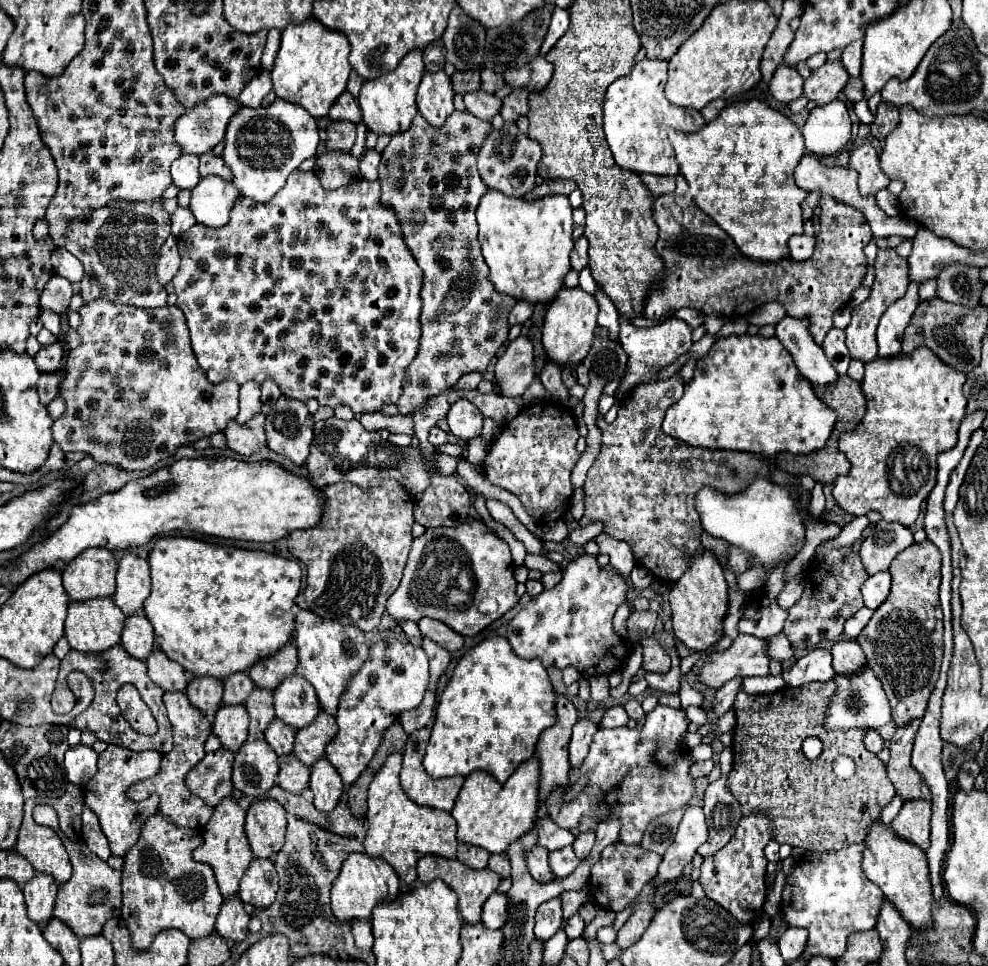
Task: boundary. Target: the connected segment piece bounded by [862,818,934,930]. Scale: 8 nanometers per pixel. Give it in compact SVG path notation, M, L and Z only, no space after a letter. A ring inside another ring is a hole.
M880 818L868 826L864 846L866 848L862 858L862 870L866 872L866 876L900 910L900 914L912 928L928 930L932 926L930 906L934 898L932 898L932 886L928 878L928 862L924 850L920 850L920 846L912 846L912 842L904 842L902 838L896 838L892 826L884 824Z

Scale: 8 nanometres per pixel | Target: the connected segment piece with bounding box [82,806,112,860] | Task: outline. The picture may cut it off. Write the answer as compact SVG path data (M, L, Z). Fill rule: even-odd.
M84 806L84 814L82 814L82 836L84 836L84 840L86 840L86 844L88 844L88 848L94 852L94 854L98 854L102 860L108 860L110 858L110 846L108 846L108 840L106 840L106 836L104 836L104 832L102 832L102 828L100 828L100 822L98 822L98 818L94 816L94 812L90 812L86 806Z

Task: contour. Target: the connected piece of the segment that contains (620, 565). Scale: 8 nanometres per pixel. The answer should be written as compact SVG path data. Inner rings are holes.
M604 532L600 536L596 536L596 544L600 548L600 554L606 554L610 558L610 566L616 572L620 572L624 578L628 578L634 568L634 556L632 556L630 546Z

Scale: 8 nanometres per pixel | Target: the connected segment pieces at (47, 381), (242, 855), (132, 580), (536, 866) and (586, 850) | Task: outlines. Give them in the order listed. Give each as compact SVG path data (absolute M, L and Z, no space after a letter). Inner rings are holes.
M40 374L38 378L38 396L40 396L40 402L46 406L48 402L52 402L56 398L56 390L58 390L58 384L60 384L60 374Z
M234 796L224 798L224 802L220 802L220 806L214 808L210 822L202 830L202 836L204 836L202 846L196 848L196 852L194 852L194 858L198 862L212 866L218 888L224 898L230 898L238 892L238 882L240 882L244 870L248 868L248 864L254 860L250 844L246 840L246 832L244 832L244 818L246 818L246 812L238 806L238 800Z
M124 554L118 562L114 604L126 614L140 614L142 604L150 594L150 568L148 562L136 554Z
M534 846L526 854L526 864L528 864L530 874L538 882L548 882L548 880L554 878L552 872L550 872L550 866L548 866L548 850L542 850L540 846Z
M594 832L580 834L580 836L574 840L574 844L572 844L572 848L576 850L576 856L578 856L580 860L586 860L586 858L590 856L592 846L594 846Z

